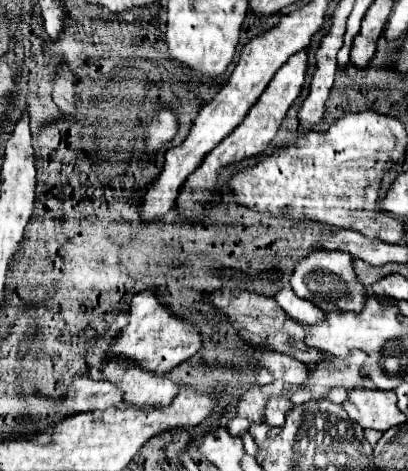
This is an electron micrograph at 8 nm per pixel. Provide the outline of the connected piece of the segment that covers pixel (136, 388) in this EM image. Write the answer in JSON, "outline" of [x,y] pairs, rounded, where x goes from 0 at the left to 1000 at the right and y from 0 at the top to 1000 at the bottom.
{"outline":[[[272,764],[248,781],[248,807],[287,815],[301,832],[301,849],[346,870],[365,862],[409,862],[444,828],[439,815],[409,803],[390,803],[336,777],[301,781],[287,764]]]}

